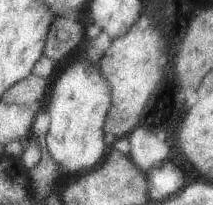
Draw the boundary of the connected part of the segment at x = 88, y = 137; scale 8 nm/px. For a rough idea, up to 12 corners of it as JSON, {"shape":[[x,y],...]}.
{"shape":[[97,64],[61,70],[45,112],[47,150],[65,174],[105,154],[111,91]]}

